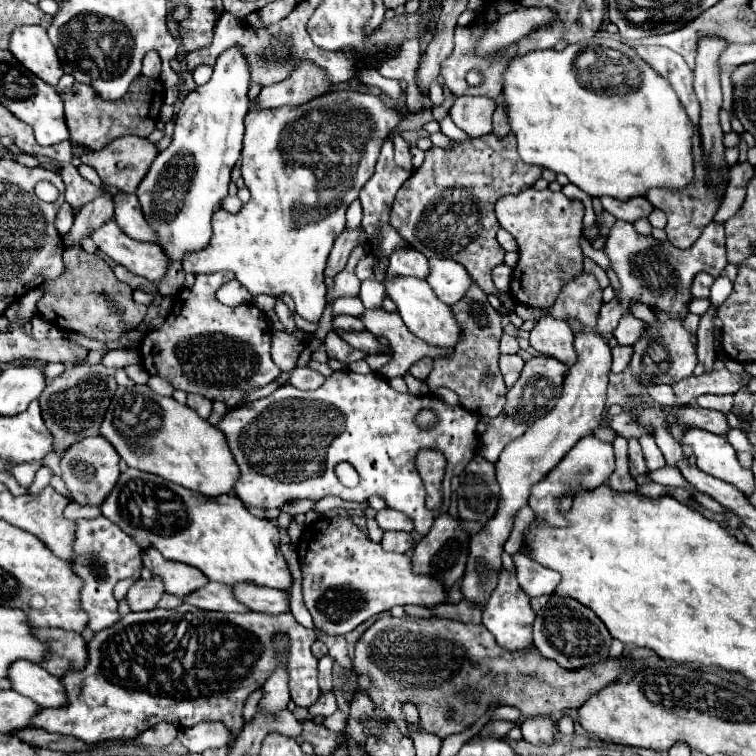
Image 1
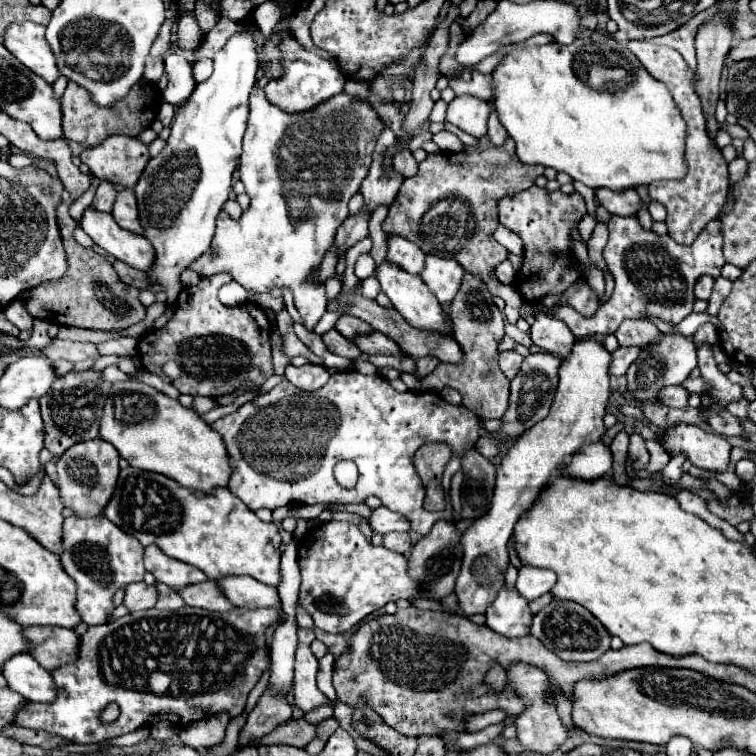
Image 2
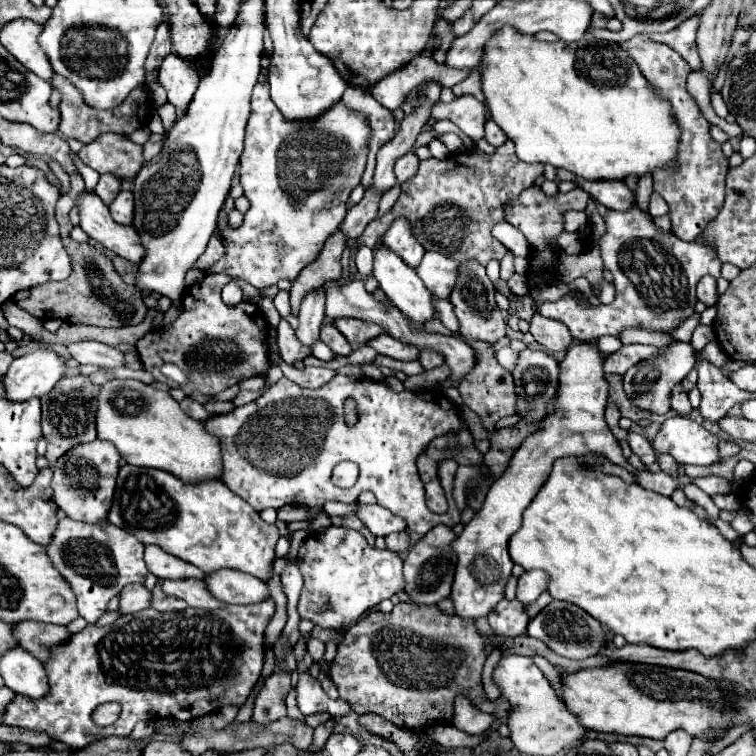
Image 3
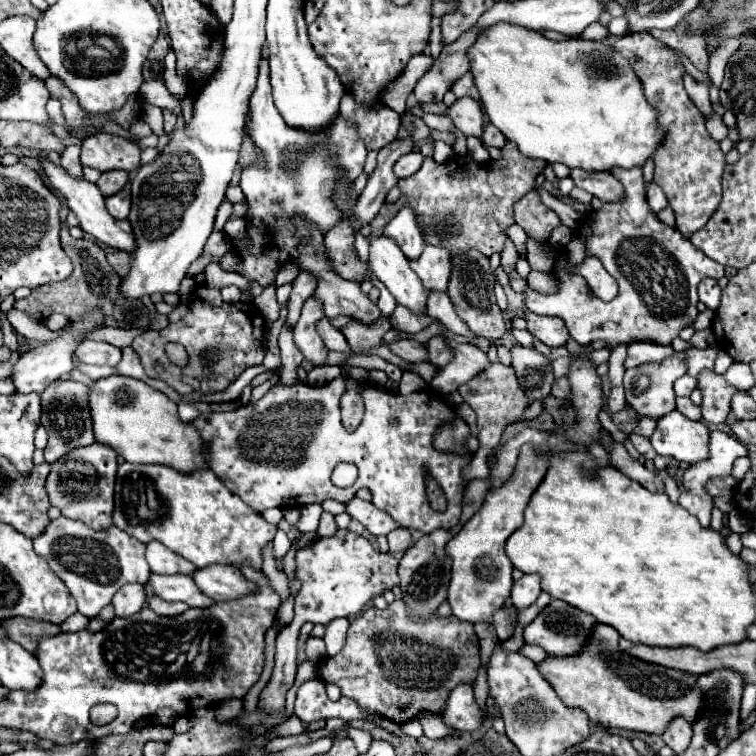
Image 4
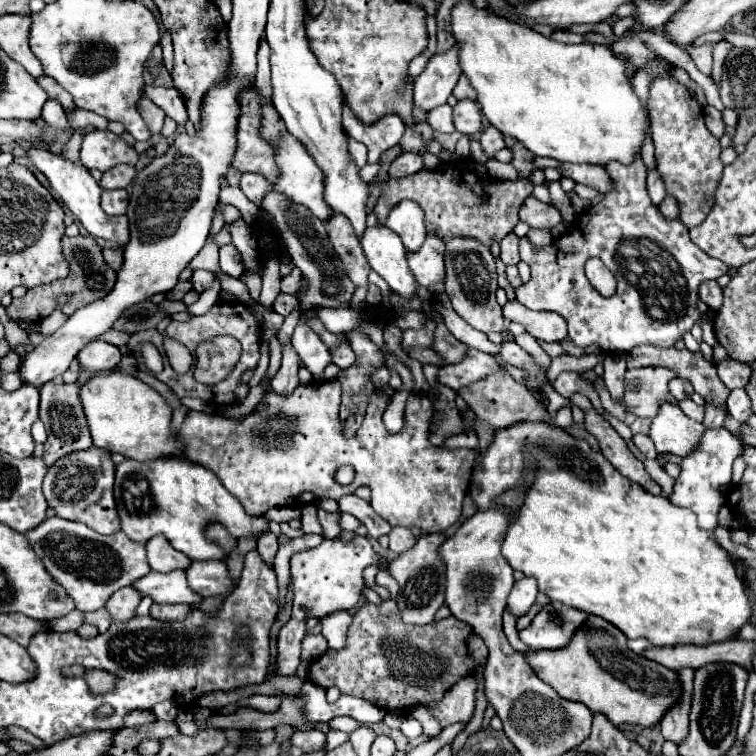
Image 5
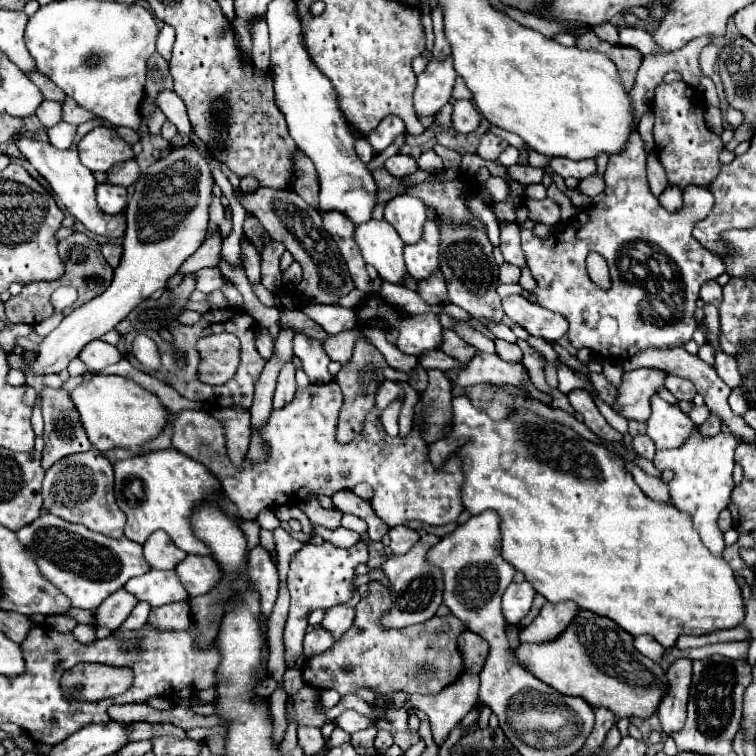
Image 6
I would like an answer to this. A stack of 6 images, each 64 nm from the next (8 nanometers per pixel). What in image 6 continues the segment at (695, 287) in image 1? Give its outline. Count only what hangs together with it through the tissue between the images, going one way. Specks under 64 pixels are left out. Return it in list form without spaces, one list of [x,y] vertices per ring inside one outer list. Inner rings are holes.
[[[710,280],[710,282],[702,284],[702,288],[700,288],[700,298],[702,298],[706,304],[720,306],[720,302],[722,302],[722,286],[720,286],[716,280]]]

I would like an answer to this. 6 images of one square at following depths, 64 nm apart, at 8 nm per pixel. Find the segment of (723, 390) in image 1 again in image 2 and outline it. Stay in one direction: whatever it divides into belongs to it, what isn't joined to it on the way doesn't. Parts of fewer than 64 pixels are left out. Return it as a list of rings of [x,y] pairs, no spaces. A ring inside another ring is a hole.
[[[686,378],[680,386],[686,388],[688,394],[706,394],[710,390],[710,384],[704,378]]]

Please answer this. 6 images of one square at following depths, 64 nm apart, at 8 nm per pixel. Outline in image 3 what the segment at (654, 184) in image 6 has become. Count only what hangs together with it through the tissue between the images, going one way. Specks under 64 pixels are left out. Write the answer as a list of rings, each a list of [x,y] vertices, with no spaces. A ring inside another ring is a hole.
[[[652,194],[652,198],[650,198],[650,216],[656,218],[656,216],[664,216],[664,214],[668,214],[666,202],[662,202],[662,198],[658,198],[658,194]]]

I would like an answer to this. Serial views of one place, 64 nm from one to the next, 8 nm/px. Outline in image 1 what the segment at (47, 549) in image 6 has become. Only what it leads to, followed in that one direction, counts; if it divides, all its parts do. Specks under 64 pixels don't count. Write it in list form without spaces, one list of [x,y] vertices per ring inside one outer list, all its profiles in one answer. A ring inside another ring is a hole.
[[[100,516],[96,520],[78,520],[76,522],[76,546],[74,546],[74,560],[72,568],[74,572],[84,580],[82,588],[82,608],[90,616],[88,628],[92,632],[100,632],[104,628],[114,626],[120,622],[118,614],[118,602],[114,602],[114,586],[118,580],[124,578],[138,578],[140,566],[142,566],[142,550],[138,544],[132,542],[128,534],[124,534],[114,522]]]

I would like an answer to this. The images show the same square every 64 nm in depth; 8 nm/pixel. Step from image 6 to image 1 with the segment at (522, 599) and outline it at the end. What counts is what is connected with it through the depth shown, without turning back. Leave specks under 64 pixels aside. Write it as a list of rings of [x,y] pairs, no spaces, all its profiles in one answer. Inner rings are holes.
[[[514,554],[512,556],[516,570],[518,570],[518,582],[520,586],[526,590],[528,596],[542,596],[542,594],[554,594],[556,586],[560,584],[560,574],[540,566],[538,562],[534,562],[530,556],[524,554]]]

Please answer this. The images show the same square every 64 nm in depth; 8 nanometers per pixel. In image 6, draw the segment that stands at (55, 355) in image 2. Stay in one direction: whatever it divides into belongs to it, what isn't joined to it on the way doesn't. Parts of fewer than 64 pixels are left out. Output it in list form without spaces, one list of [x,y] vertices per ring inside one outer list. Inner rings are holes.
[[[94,340],[94,342],[90,342],[90,344],[86,344],[82,348],[78,358],[86,364],[90,374],[100,374],[106,366],[116,364],[122,358],[122,354],[120,354],[120,350],[116,346],[106,344],[102,340]]]

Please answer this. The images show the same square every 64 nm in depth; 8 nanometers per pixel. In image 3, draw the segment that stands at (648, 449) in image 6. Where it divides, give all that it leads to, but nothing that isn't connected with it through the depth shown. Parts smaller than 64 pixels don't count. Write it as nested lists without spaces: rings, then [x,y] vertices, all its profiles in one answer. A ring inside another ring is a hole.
[[[630,432],[630,434],[628,434],[628,444],[630,444],[632,452],[642,460],[642,464],[646,464],[646,466],[654,464],[654,450],[652,450],[652,444],[650,444],[642,434]]]

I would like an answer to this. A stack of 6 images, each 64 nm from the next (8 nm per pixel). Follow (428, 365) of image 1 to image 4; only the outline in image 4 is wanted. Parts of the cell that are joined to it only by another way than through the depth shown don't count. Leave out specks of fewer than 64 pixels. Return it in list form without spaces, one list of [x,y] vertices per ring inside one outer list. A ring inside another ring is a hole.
[[[434,336],[434,338],[430,338],[430,342],[426,344],[426,348],[428,348],[428,362],[430,362],[432,366],[444,368],[446,362],[450,362],[450,350],[446,350],[444,336]]]

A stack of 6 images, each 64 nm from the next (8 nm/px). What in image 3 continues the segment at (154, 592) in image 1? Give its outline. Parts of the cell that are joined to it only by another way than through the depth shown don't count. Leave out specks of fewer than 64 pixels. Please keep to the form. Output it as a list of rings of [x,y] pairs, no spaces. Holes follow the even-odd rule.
[[[130,584],[120,592],[120,610],[122,614],[134,614],[150,606],[152,592],[144,584]]]

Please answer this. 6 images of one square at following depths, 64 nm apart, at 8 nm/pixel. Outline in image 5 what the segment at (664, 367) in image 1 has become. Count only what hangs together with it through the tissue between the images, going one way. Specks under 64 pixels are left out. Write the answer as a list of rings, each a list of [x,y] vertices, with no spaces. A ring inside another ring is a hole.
[[[638,368],[628,370],[624,380],[624,404],[638,418],[654,418],[660,410],[660,402],[676,404],[674,396],[668,390],[668,382],[676,378],[676,372],[670,368]]]

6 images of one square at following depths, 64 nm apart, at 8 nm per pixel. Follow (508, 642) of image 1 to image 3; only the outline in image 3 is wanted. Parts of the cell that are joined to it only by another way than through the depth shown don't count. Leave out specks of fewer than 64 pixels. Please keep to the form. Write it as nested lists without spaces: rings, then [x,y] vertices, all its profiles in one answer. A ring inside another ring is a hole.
[[[502,598],[488,614],[488,622],[496,634],[514,638],[526,634],[526,626],[530,622],[526,608],[518,600]]]

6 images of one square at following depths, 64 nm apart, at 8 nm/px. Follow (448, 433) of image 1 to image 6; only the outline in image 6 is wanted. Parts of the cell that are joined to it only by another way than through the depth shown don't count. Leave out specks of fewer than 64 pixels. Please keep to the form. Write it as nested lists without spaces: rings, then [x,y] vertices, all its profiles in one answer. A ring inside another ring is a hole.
[[[336,382],[330,384],[310,384],[302,390],[296,390],[296,396],[292,402],[288,402],[284,408],[274,408],[268,416],[268,420],[262,426],[262,438],[264,444],[268,446],[270,458],[266,458],[266,462],[250,462],[248,458],[244,458],[242,466],[234,466],[232,460],[228,458],[228,450],[226,450],[226,438],[224,438],[224,426],[222,422],[218,422],[214,416],[210,416],[204,410],[182,410],[178,414],[168,412],[168,420],[174,422],[174,448],[180,450],[182,454],[186,454],[188,458],[204,464],[208,470],[212,470],[212,474],[220,480],[220,484],[224,486],[222,490],[226,492],[226,496],[238,506],[240,514],[244,520],[256,520],[256,516],[264,510],[264,508],[274,508],[274,506],[296,506],[300,504],[308,494],[316,494],[316,496],[332,496],[338,490],[352,490],[358,482],[366,482],[372,486],[374,496],[372,496],[372,508],[374,512],[390,526],[400,526],[400,524],[408,524],[412,520],[424,522],[428,526],[444,526],[450,522],[456,522],[456,518],[460,516],[460,512],[464,510],[462,504],[462,460],[458,458],[458,454],[450,454],[444,462],[442,468],[434,468],[434,464],[428,458],[428,444],[424,442],[422,434],[420,434],[420,420],[422,420],[422,402],[418,402],[414,406],[414,426],[412,432],[402,438],[402,436],[388,436],[382,428],[380,428],[380,410],[374,406],[374,410],[370,410],[370,414],[366,416],[366,424],[364,430],[350,442],[350,444],[340,444],[336,440],[336,426],[338,426],[338,412],[340,412],[340,386]]]

